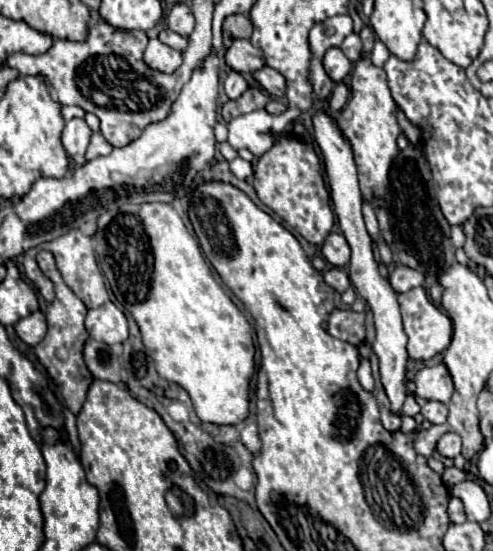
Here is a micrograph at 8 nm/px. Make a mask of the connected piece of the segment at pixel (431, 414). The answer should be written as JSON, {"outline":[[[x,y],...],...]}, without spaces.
{"outline":[[[428,401],[422,407],[422,415],[430,423],[444,423],[446,417],[448,417],[448,407],[444,403],[440,403],[440,401]]]}

